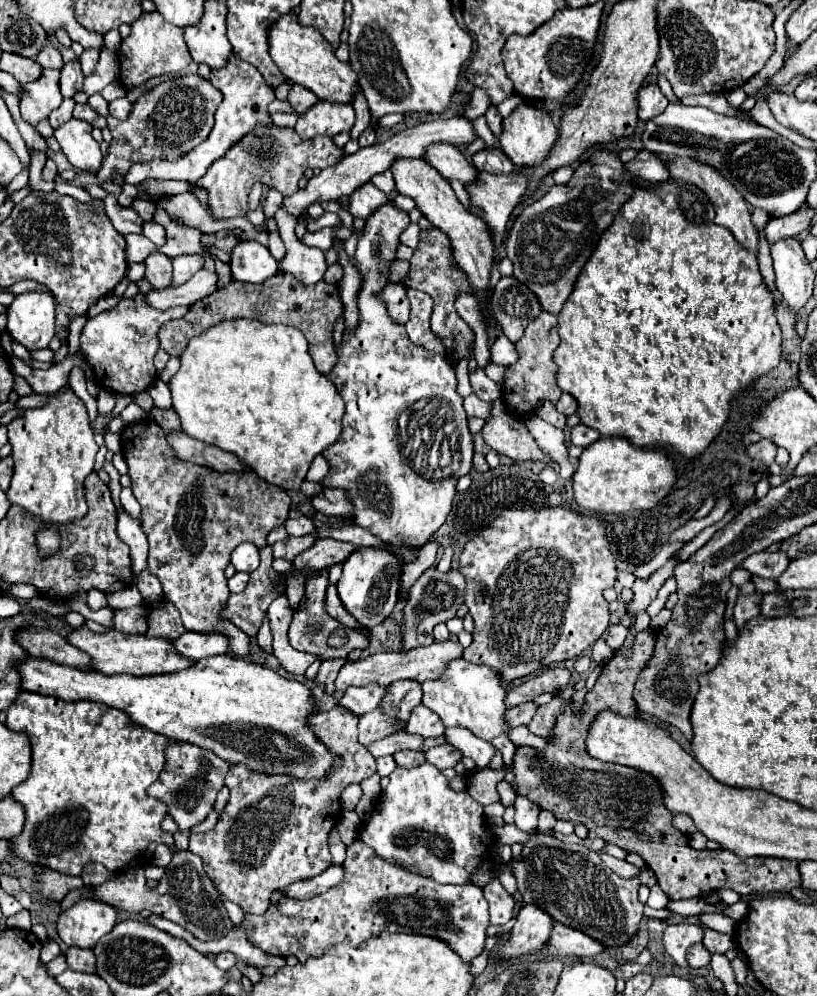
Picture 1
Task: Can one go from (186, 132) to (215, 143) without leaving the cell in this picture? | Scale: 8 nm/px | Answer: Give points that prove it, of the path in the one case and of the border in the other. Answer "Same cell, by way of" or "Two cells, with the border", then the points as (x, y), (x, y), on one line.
Two cells, with the border (209, 135), (209, 133), (211, 133), (211, 129), (213, 129), (214, 126)

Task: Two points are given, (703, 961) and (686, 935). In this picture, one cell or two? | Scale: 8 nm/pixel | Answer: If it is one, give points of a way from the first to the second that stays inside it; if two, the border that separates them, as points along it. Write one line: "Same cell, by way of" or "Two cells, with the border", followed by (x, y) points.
Two cells, with the border (688, 969), (688, 961), (686, 960), (686, 954), (688, 953), (689, 947), (691, 947), (691, 945), (702, 942)

